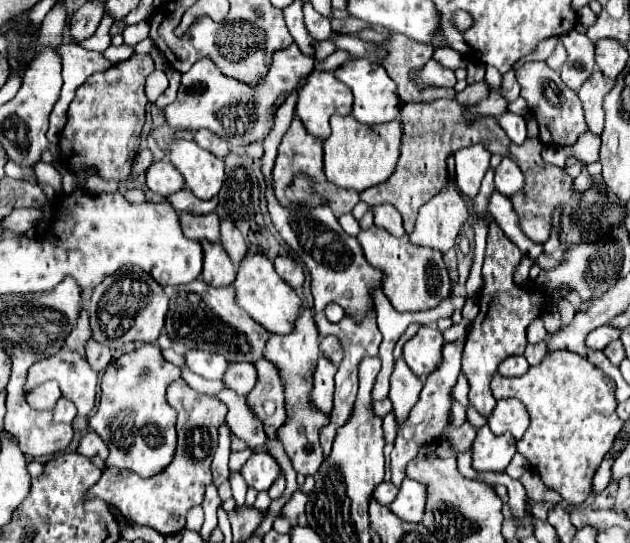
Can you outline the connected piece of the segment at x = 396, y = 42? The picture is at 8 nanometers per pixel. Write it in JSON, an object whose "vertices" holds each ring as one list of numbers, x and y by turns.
{"vertices":[[390,34,388,40,384,44,376,44,376,46,382,46,388,54,384,60,380,60,380,64,386,68,386,72,390,74,390,78,398,84,398,94,400,94,400,100,402,104,410,104,410,102,432,102,432,100,438,100,438,98,450,98,454,100,456,92,454,90,444,90,444,88,430,88,428,92,420,92,412,80,408,78,410,70,414,68,420,68,424,66,424,62,428,62,434,54,434,46,424,46,422,42,414,42,412,38,406,38,404,34]]}

